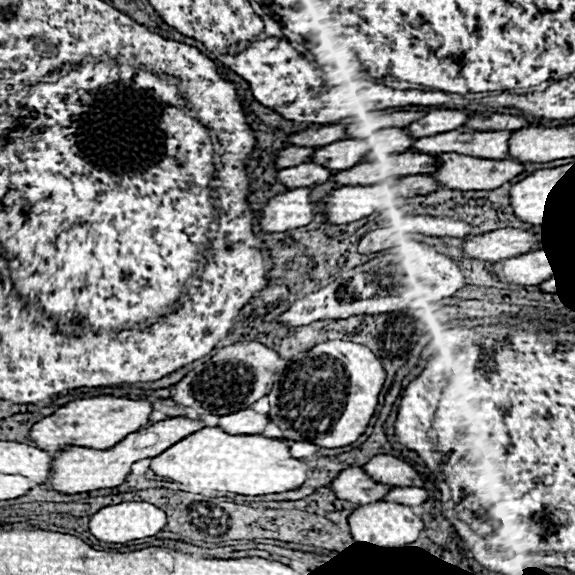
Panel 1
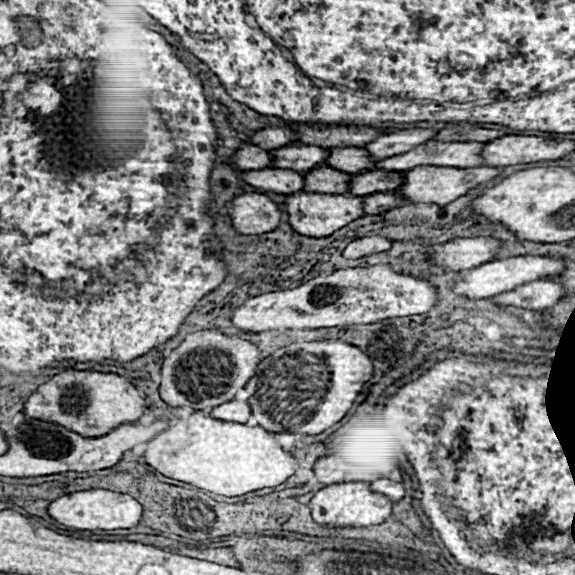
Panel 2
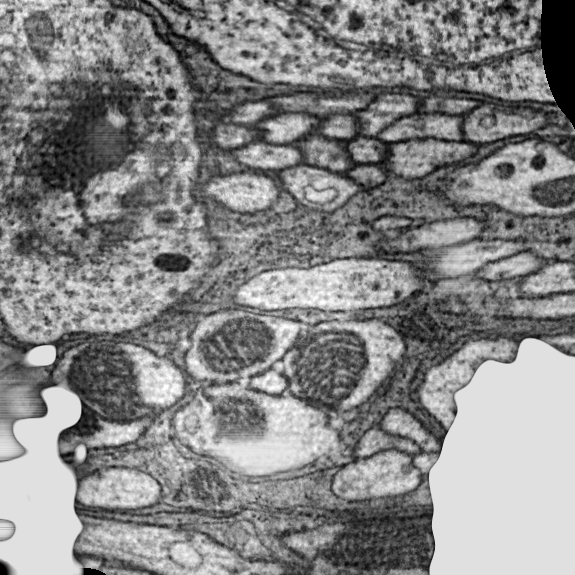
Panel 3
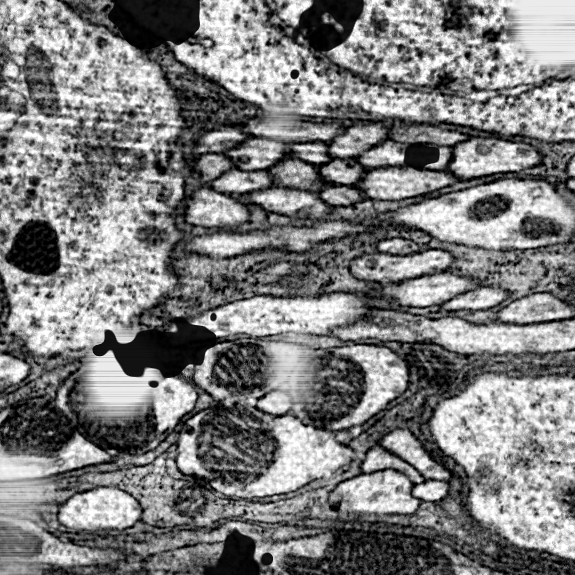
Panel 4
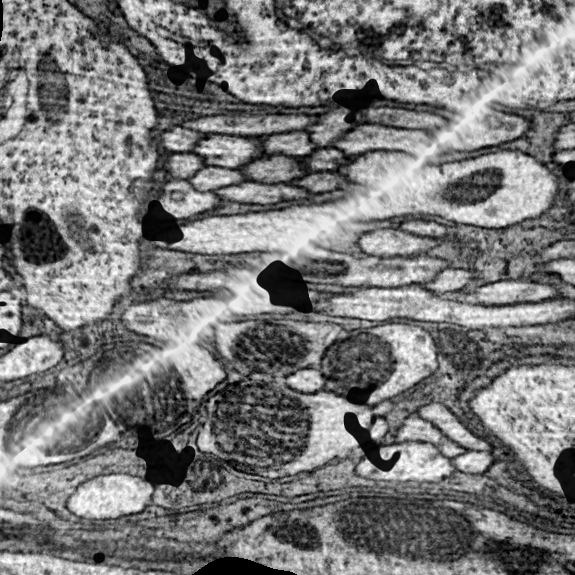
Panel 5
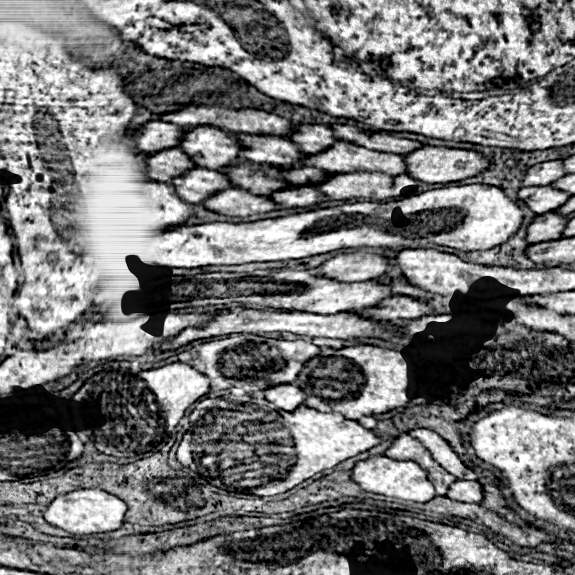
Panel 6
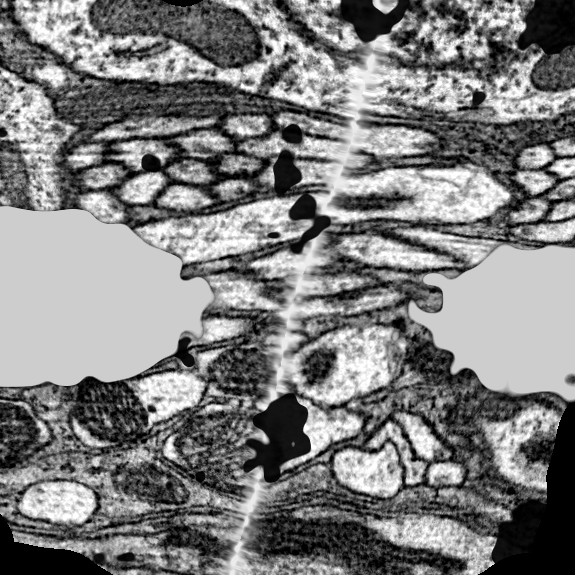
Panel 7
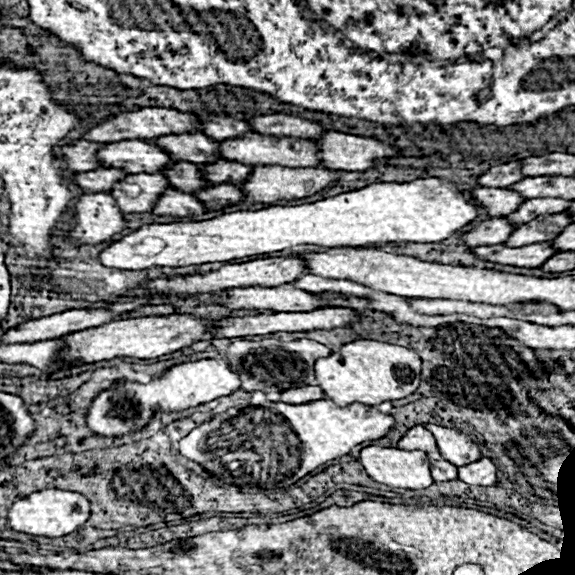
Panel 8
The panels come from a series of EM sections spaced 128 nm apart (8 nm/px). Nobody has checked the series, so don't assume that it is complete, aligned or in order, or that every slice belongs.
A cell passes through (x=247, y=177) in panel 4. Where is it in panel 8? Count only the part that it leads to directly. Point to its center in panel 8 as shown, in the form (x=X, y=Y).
(x=137, y=193)

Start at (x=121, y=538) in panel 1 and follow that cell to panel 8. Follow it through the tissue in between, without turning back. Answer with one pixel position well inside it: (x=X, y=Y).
(x=56, y=514)

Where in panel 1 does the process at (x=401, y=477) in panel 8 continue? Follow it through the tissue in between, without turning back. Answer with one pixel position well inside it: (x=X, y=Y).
(x=391, y=525)

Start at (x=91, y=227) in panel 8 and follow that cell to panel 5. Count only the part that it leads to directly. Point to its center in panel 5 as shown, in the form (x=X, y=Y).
(x=180, y=201)

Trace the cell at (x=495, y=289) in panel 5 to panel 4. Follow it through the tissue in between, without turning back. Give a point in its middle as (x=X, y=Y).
(x=537, y=308)

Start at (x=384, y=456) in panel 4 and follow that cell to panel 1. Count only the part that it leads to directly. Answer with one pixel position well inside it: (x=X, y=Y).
(x=356, y=486)

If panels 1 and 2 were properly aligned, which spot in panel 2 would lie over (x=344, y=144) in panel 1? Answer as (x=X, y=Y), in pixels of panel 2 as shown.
(x=324, y=148)

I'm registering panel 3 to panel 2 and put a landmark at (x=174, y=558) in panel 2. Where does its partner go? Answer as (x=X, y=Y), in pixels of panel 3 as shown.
(x=201, y=537)

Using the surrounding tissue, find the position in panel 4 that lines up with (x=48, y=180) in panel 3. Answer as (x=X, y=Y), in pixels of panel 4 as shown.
(x=52, y=186)

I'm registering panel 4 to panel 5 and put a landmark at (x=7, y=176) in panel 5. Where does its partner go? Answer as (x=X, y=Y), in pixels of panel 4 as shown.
(x=10, y=185)

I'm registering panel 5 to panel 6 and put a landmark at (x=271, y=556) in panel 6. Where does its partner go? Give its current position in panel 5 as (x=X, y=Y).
(x=285, y=538)

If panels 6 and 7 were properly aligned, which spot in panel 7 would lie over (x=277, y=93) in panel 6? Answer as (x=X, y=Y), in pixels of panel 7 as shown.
(x=241, y=93)

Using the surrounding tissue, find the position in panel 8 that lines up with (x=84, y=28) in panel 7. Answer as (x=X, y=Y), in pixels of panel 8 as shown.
(x=108, y=13)

